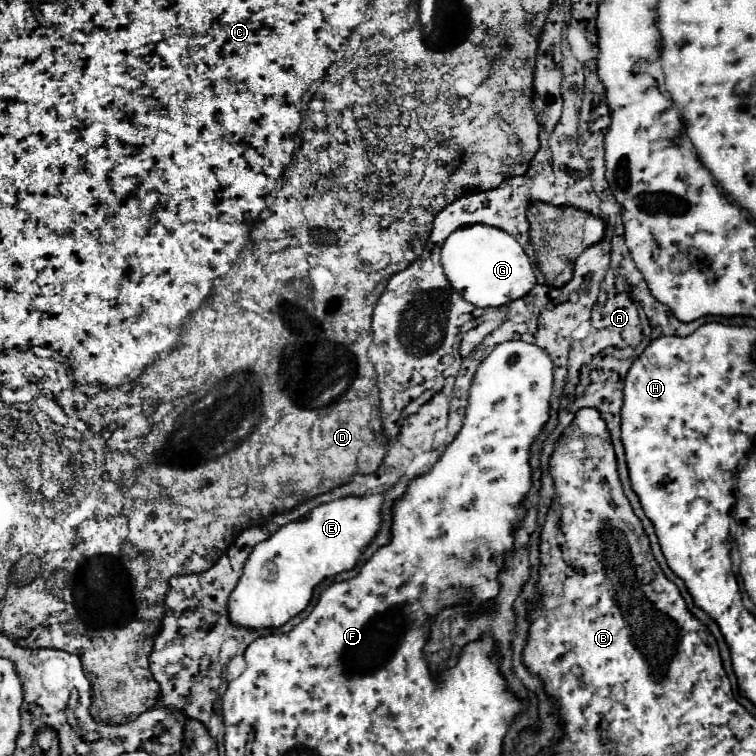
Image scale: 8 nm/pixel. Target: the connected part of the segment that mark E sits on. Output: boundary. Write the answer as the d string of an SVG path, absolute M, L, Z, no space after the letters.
M382 494L364 498L340 498L316 506L304 520L286 524L268 540L260 542L246 560L238 586L228 600L228 618L238 628L280 628L300 614L312 590L324 580L354 568L366 544L380 526Z

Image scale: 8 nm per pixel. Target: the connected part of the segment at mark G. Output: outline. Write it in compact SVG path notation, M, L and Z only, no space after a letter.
M472 224L454 230L442 246L442 266L452 288L478 308L510 304L526 296L536 284L530 258L516 238L486 224Z

